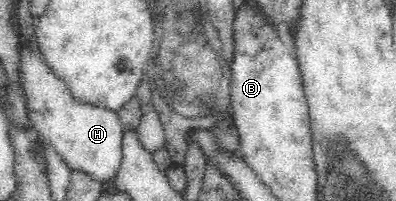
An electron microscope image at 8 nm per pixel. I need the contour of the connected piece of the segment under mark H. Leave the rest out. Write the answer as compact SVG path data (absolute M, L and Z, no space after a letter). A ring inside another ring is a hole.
M22 43L22 79L25 79L30 121L42 135L43 143L51 145L69 168L91 175L100 185L114 180L122 162L124 134L117 112L75 102L67 93L67 86L43 65L37 46L32 48Z

